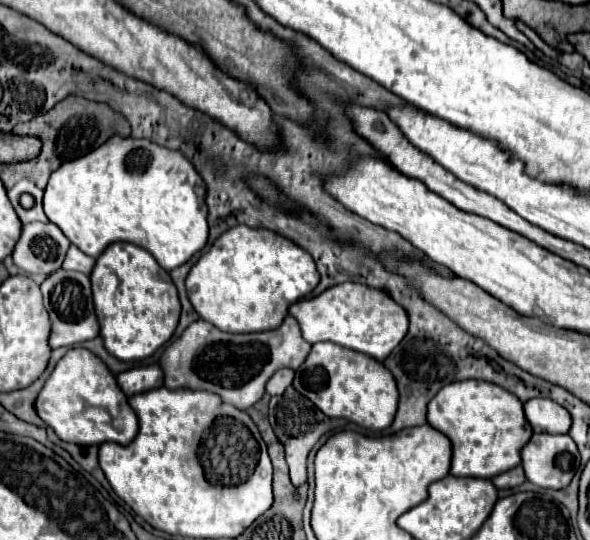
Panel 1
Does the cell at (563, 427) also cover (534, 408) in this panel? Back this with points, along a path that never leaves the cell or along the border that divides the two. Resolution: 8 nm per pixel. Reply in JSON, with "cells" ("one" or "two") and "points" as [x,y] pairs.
{"cells":"one","points":[[535,412]]}

